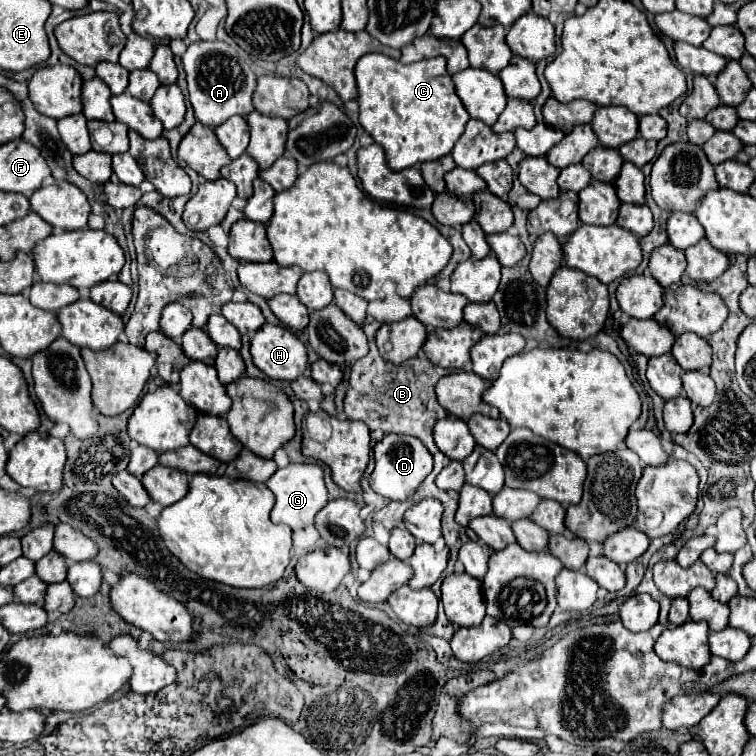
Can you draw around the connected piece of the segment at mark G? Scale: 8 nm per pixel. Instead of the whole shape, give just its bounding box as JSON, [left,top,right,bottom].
[267,464,327,530]

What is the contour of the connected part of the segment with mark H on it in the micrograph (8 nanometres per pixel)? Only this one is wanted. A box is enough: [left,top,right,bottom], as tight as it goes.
[251,324,307,382]

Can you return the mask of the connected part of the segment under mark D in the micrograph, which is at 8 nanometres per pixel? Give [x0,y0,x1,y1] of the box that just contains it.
[369,434,433,500]

